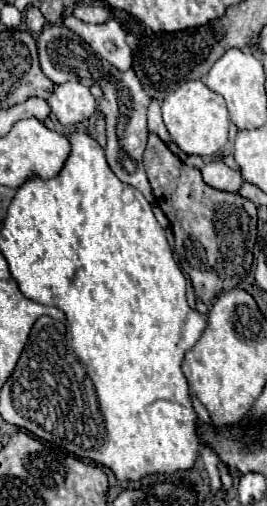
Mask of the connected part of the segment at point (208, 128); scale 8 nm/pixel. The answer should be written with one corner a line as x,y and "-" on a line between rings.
187,81
163,101
163,121
181,151
187,155
215,157
227,143
229,111
225,99
211,91
203,81

